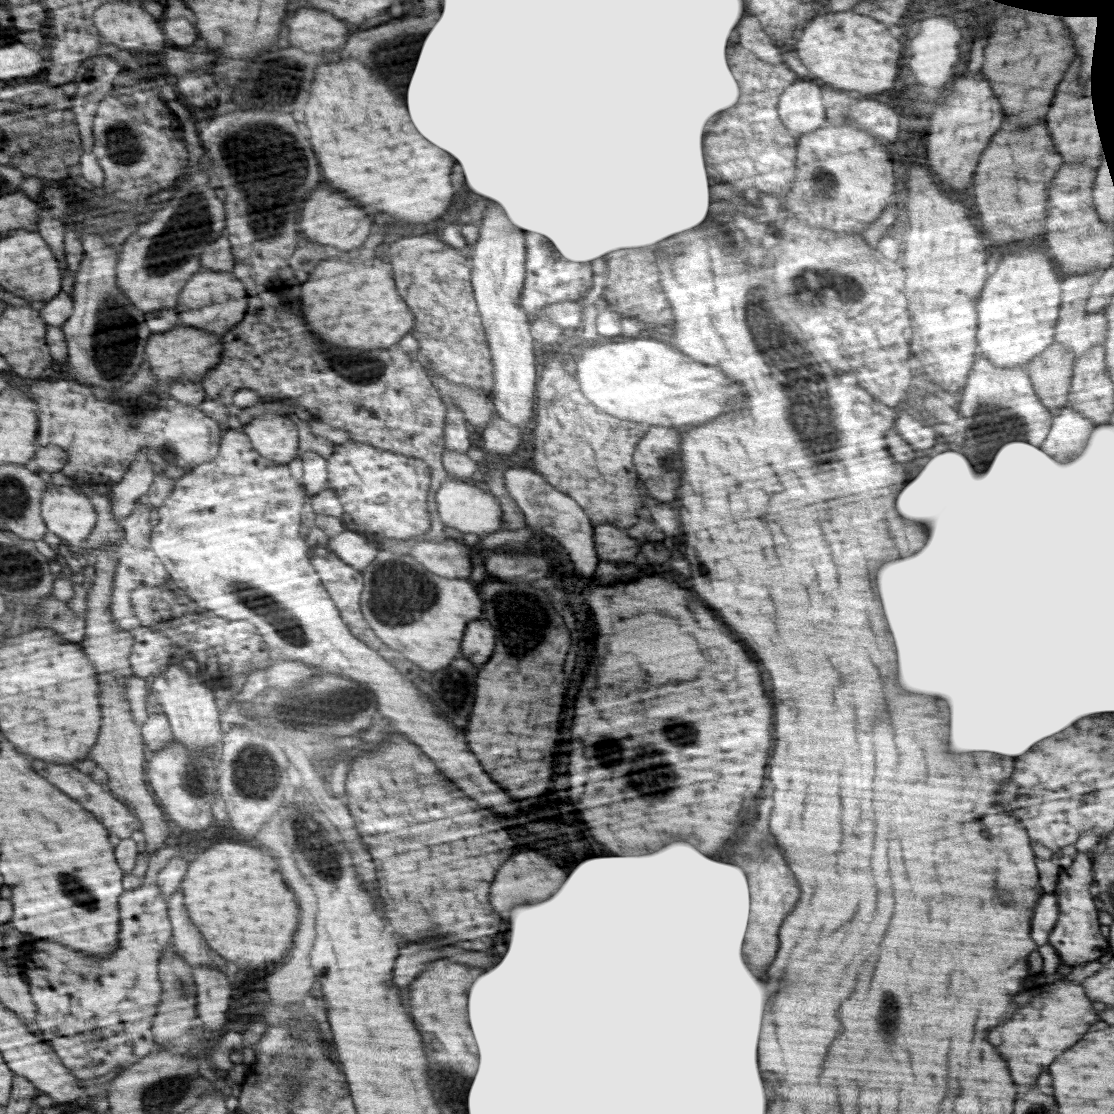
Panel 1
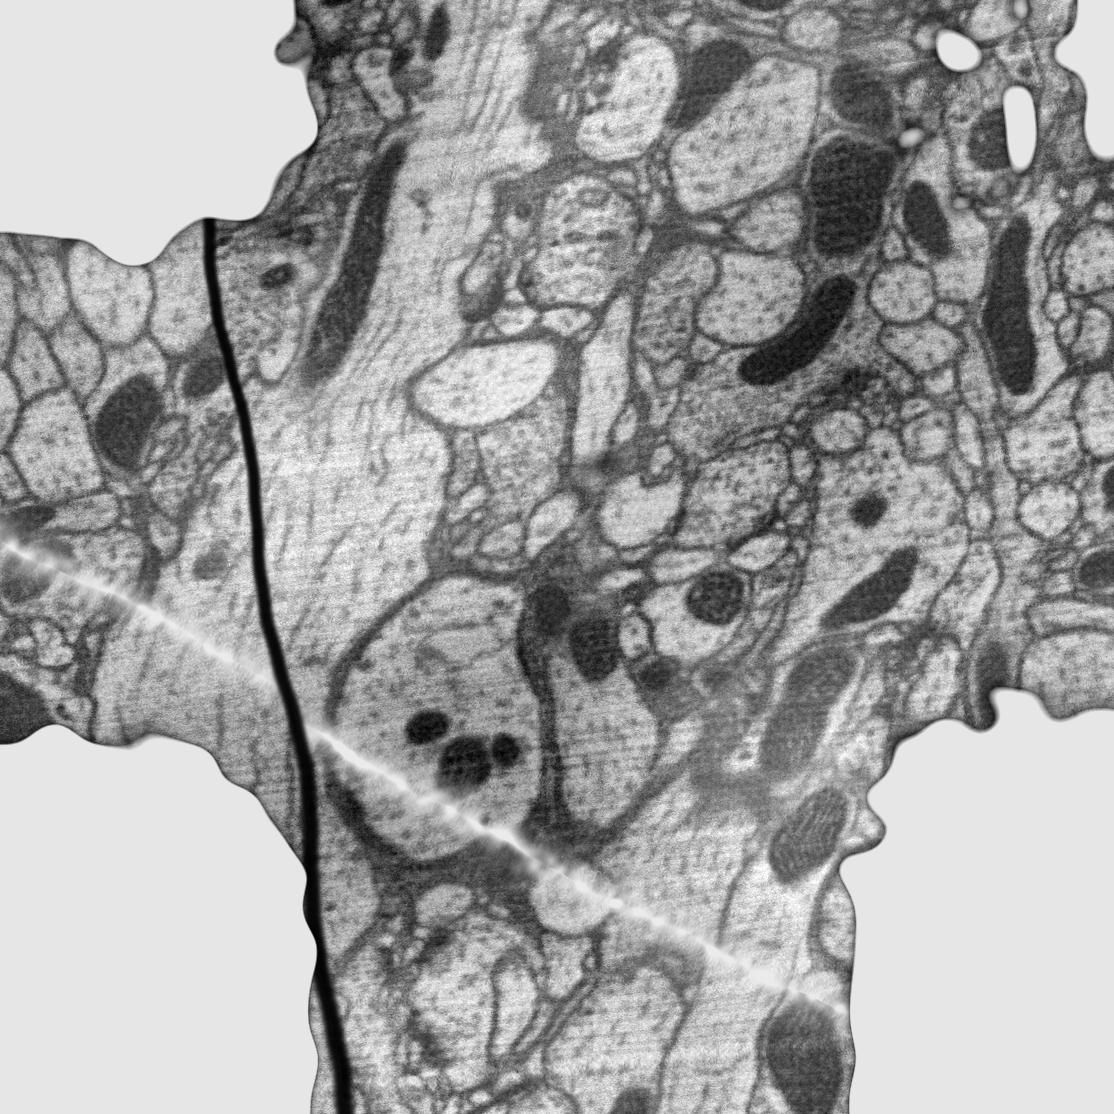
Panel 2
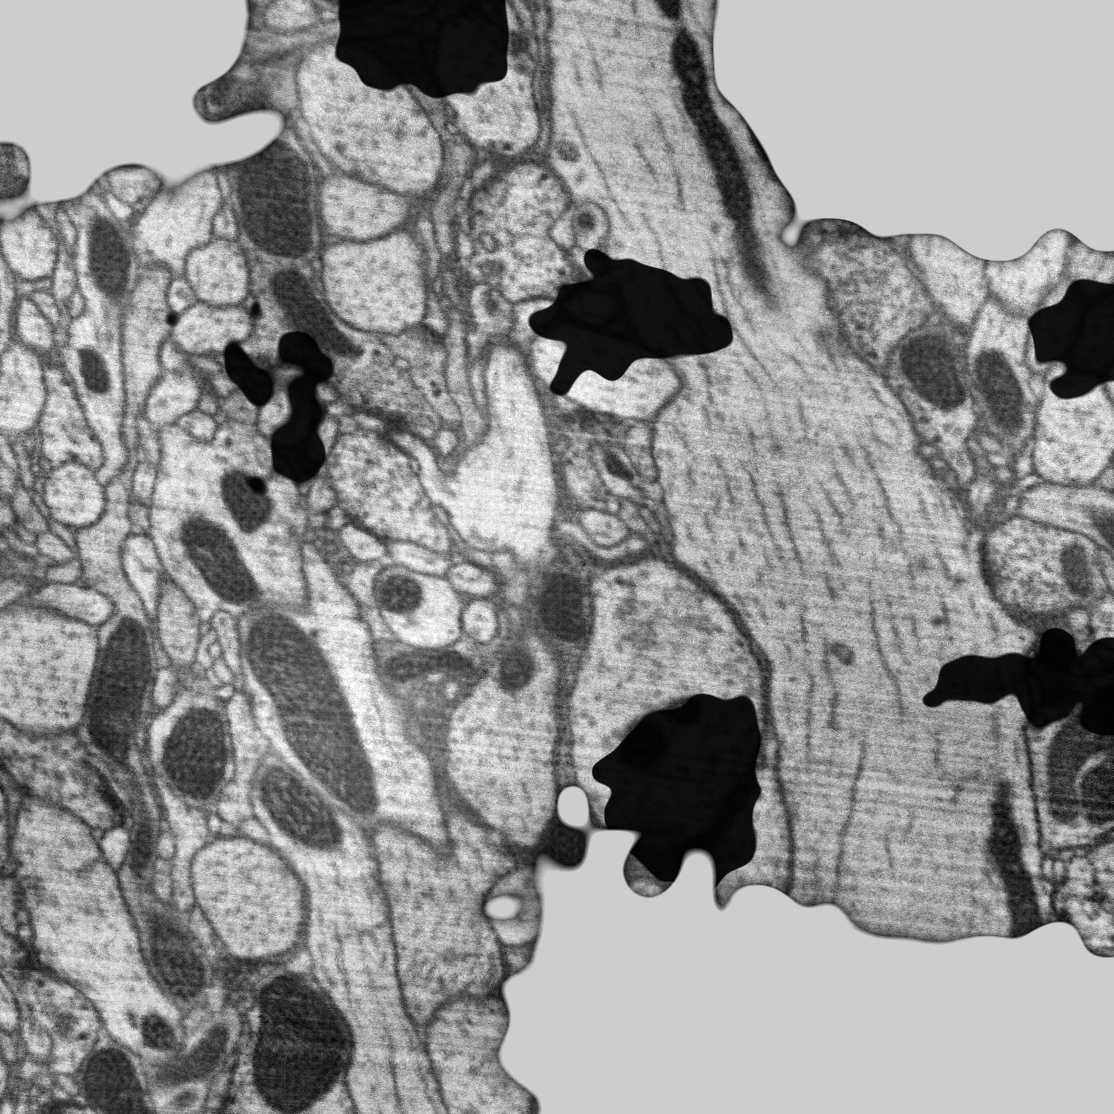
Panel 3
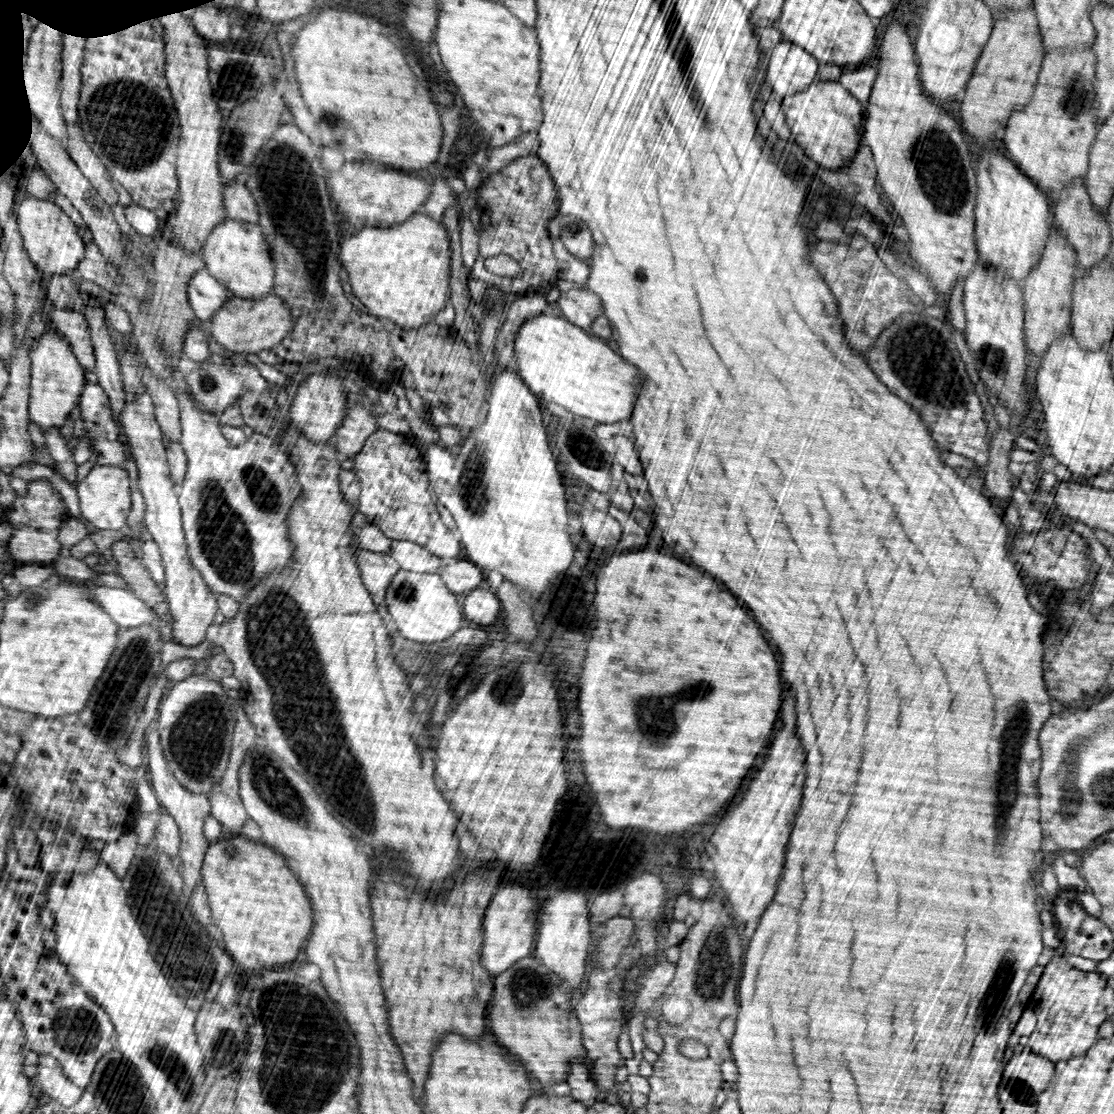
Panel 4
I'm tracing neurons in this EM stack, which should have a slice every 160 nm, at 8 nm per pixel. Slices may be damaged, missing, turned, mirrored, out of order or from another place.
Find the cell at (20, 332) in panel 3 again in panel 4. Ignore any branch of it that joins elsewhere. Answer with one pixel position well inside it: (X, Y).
(72, 325)

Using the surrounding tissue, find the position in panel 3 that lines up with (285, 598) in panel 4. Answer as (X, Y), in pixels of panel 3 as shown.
(275, 599)

